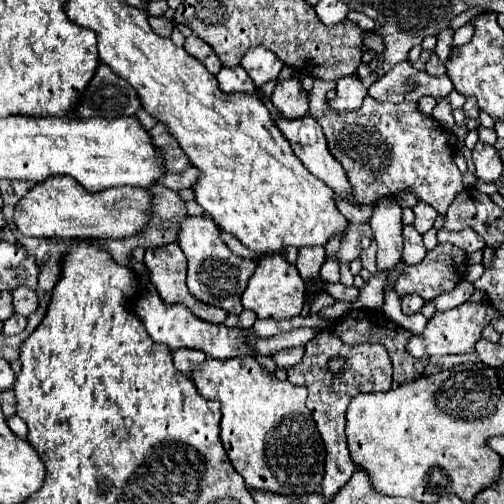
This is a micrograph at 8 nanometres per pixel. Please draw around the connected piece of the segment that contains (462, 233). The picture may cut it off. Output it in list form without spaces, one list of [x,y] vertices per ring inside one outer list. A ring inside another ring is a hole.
[[[439,230],[439,243],[453,242],[455,246],[463,248],[465,252],[477,252],[485,248],[485,240],[475,234],[473,230],[459,230],[459,232],[447,232]]]

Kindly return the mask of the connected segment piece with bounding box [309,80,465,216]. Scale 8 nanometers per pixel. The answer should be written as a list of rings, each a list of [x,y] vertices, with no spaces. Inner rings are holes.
[[[315,80],[309,92],[309,114],[321,124],[331,154],[341,162],[353,184],[355,198],[361,204],[375,204],[385,196],[411,190],[417,200],[433,206],[443,216],[455,196],[465,190],[463,174],[453,162],[449,132],[437,120],[425,116],[413,102],[393,104],[365,98],[359,110],[333,112],[327,108],[325,98],[329,90],[335,90],[335,82]]]

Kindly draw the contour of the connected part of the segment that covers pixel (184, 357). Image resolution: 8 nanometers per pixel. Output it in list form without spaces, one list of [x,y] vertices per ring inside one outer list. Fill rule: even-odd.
[[[177,348],[177,350],[171,350],[171,354],[173,354],[175,368],[185,376],[205,360],[205,354],[201,350],[193,350],[193,348]]]

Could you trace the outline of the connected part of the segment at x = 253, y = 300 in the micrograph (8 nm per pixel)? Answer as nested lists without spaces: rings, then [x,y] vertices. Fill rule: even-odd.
[[[273,254],[273,256],[265,256],[259,260],[257,270],[253,272],[253,276],[247,282],[247,288],[243,292],[243,308],[253,310],[257,314],[257,318],[293,318],[301,314],[303,308],[303,300],[305,300],[305,284],[299,278],[299,272],[293,264],[289,264],[285,260],[283,254]]]

